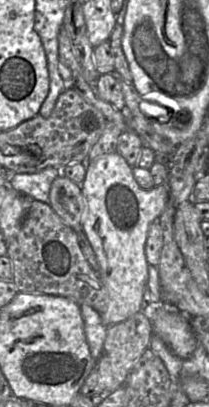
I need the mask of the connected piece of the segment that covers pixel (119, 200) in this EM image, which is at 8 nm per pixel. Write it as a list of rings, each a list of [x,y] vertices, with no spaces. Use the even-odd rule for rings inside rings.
[[[116,151],[86,163],[86,175],[81,190],[85,199],[86,213],[82,229],[95,253],[99,264],[99,275],[107,290],[107,307],[102,313],[103,323],[109,327],[124,322],[139,311],[143,311],[143,294],[147,287],[148,262],[145,244],[150,225],[159,219],[169,200],[169,186],[165,184],[144,190],[137,183],[133,168]]]

